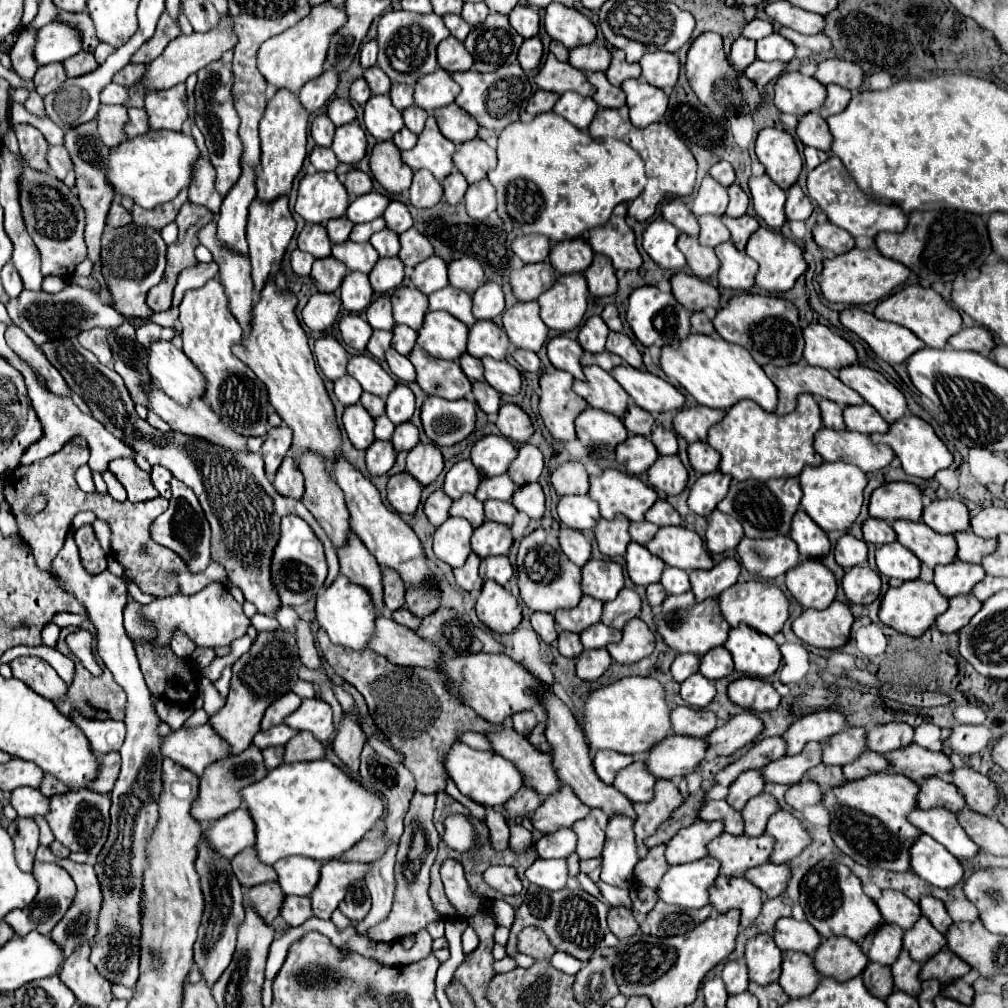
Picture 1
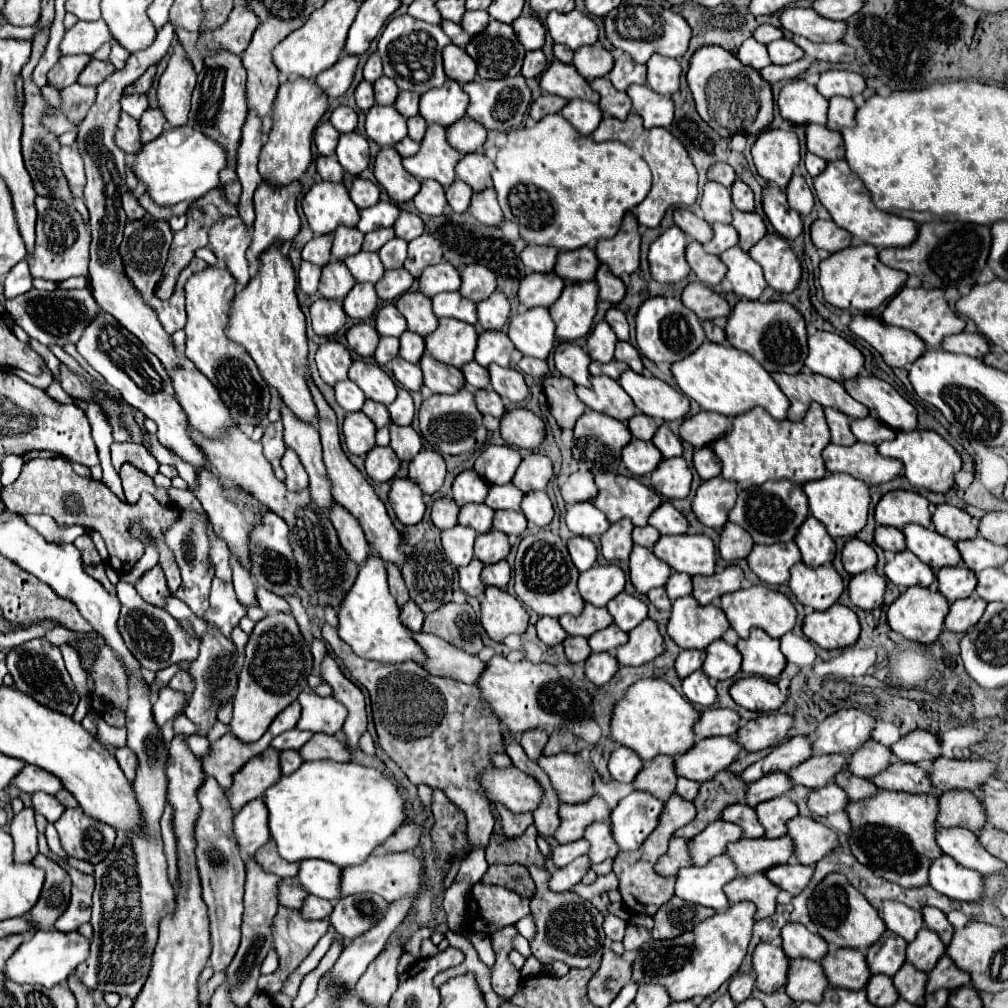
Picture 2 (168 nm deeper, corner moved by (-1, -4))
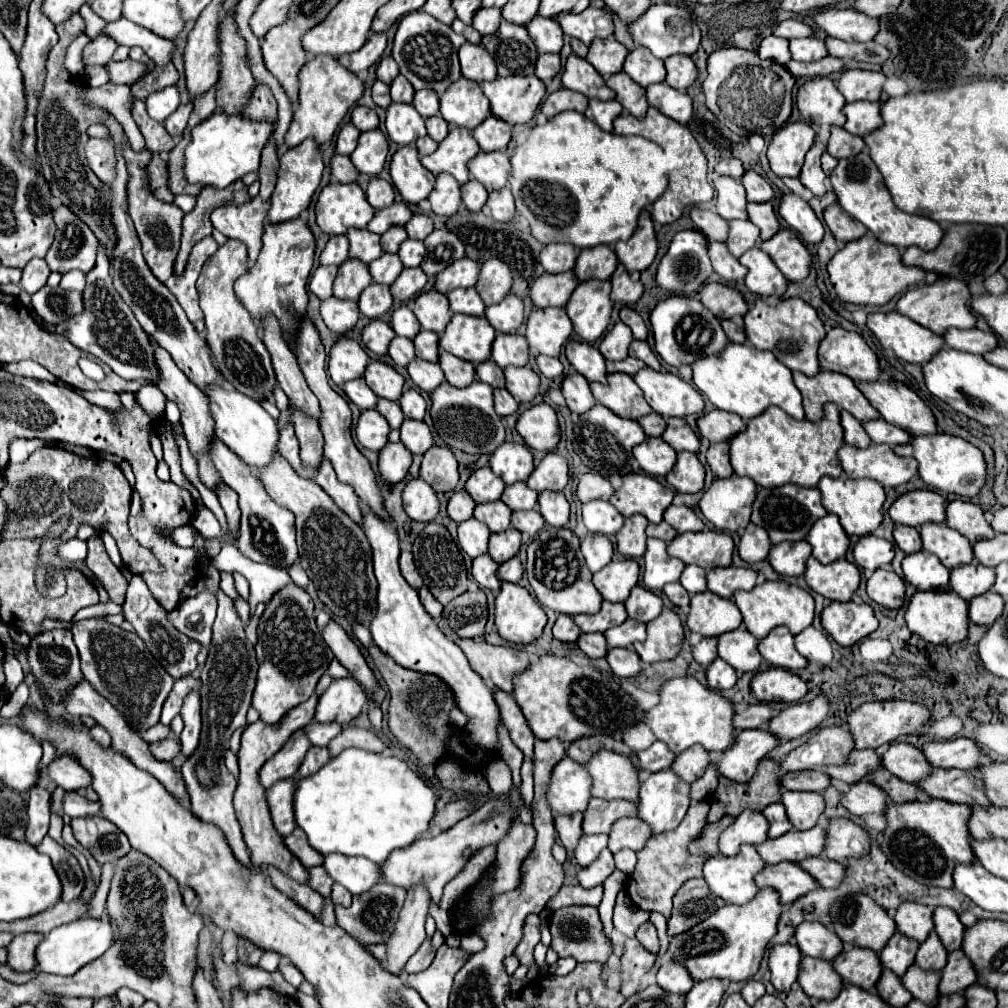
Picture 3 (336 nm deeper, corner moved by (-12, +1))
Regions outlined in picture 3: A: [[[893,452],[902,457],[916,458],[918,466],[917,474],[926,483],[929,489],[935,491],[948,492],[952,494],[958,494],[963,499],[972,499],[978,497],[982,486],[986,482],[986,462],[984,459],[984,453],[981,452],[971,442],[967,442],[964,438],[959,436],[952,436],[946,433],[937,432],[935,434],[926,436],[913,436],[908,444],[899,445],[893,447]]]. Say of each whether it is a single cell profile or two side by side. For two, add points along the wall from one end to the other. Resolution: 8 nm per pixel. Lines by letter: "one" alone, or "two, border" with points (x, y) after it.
A: one

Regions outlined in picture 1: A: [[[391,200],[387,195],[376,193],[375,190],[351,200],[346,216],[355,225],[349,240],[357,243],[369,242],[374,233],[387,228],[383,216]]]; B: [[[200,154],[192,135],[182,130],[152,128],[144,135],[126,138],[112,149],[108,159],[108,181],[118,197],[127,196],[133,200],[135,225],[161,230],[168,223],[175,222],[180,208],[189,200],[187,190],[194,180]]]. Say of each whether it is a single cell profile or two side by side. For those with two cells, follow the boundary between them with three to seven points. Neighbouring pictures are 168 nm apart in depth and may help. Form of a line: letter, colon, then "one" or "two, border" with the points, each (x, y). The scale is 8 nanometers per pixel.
A: two, border (382, 217), (379, 216), (374, 220), (355, 224)
B: two, border (186, 190), (183, 189), (173, 199), (158, 204), (153, 208), (145, 208), (135, 204)

